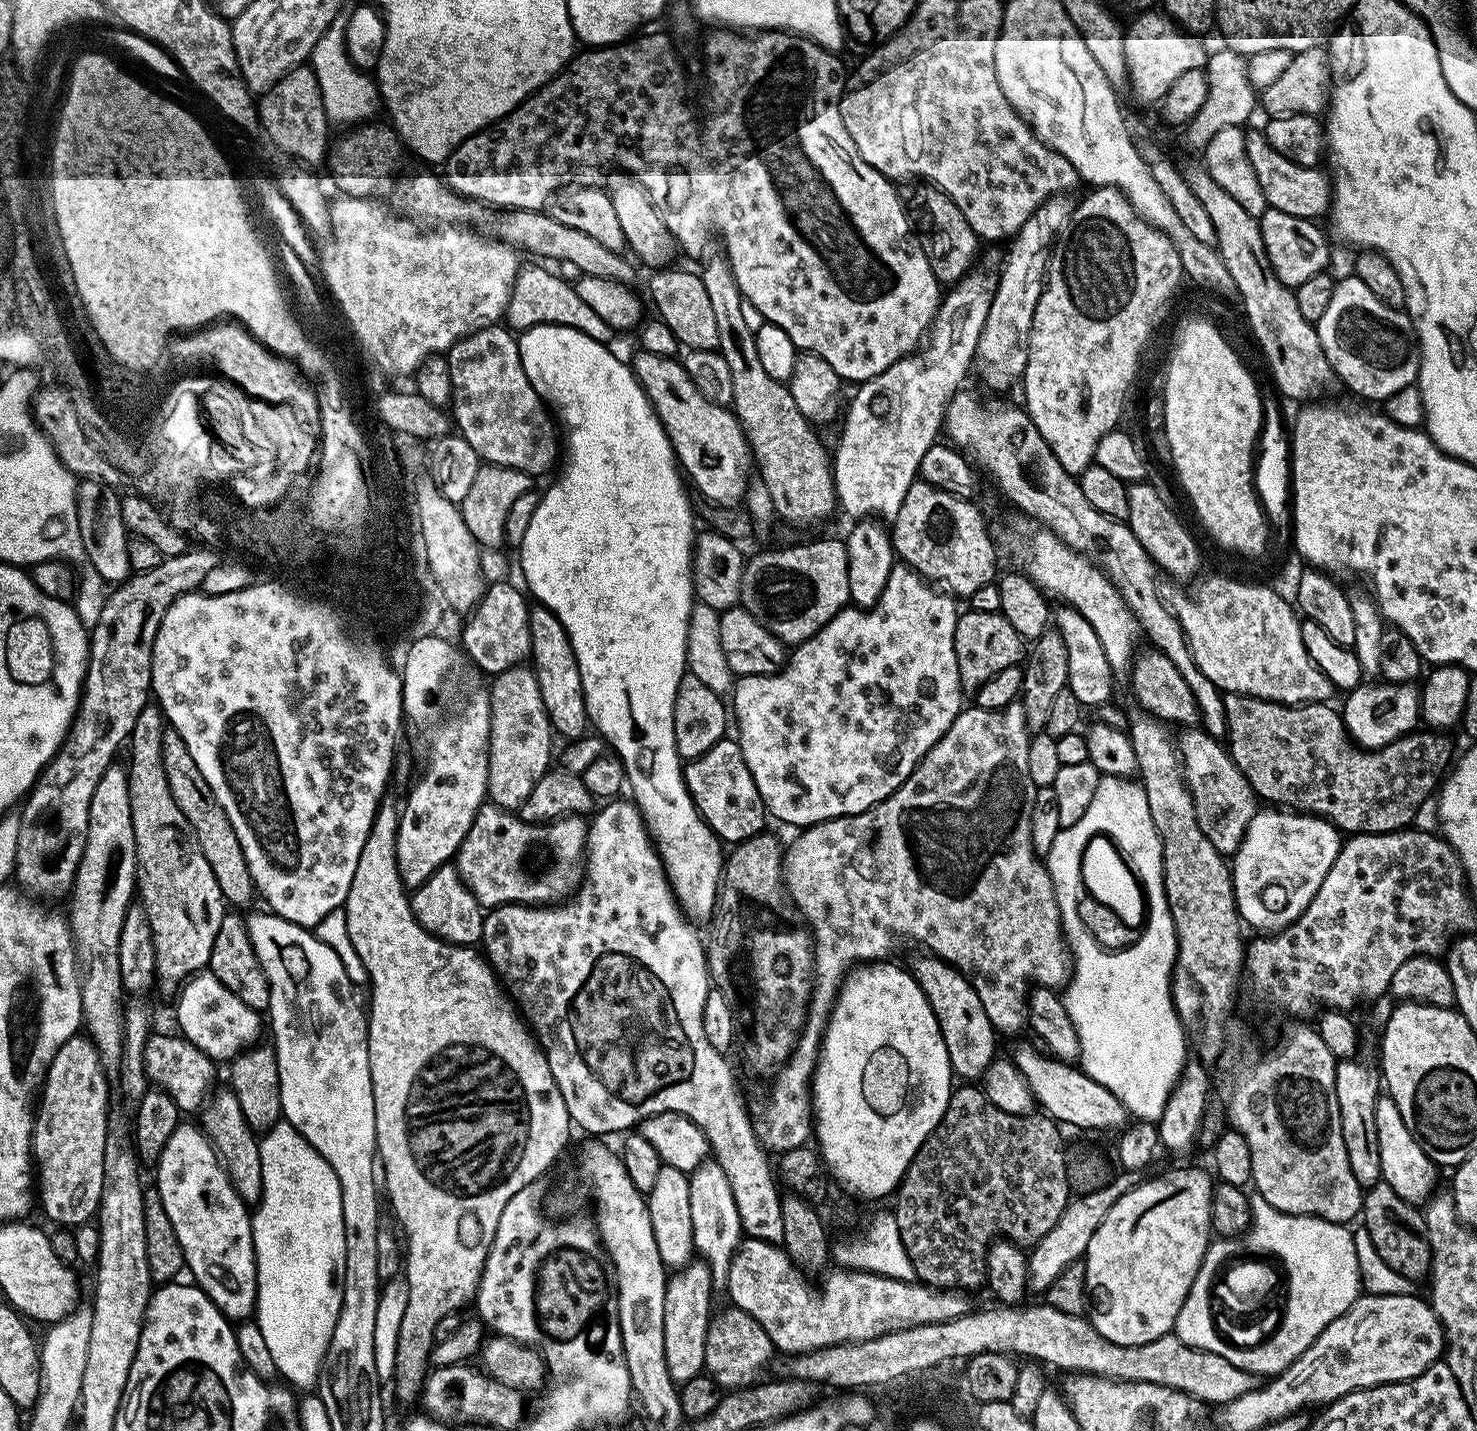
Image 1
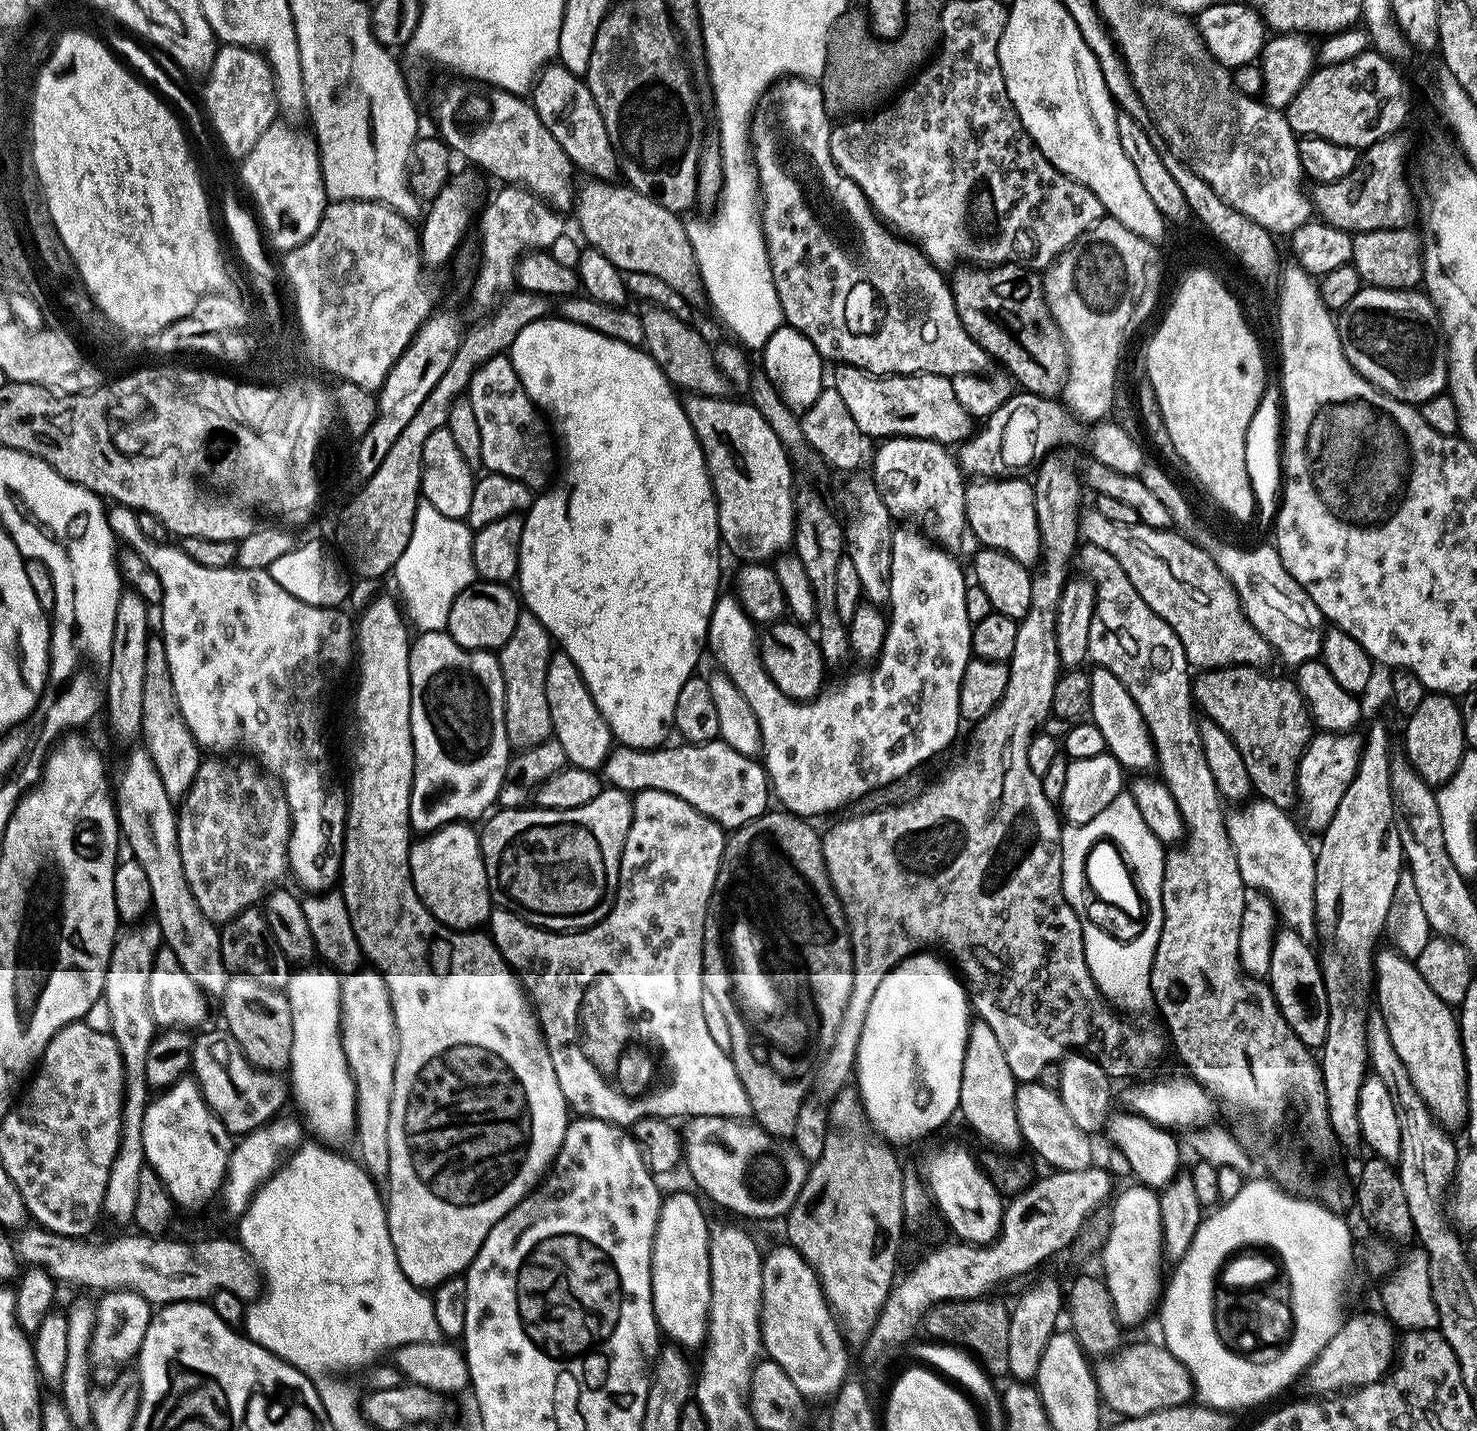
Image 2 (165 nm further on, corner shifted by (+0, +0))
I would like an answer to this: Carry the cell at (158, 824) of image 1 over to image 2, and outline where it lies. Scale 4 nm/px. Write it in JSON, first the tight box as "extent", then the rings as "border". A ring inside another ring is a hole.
{"extent":[142,639,202,802],"border":[[[149,639],[146,646],[146,674],[142,685],[142,747],[148,751],[148,757],[154,762],[154,770],[158,770],[158,778],[162,778],[162,786],[166,786],[166,794],[174,802],[183,801],[190,790],[194,778],[200,769],[202,749],[190,734],[182,714],[178,710],[178,702],[174,698],[174,686],[170,682],[170,666],[166,662],[166,646],[163,639]]]}

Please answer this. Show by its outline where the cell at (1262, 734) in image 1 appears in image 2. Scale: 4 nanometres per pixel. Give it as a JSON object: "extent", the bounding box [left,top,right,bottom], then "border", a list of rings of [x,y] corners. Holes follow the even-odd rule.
{"extent":[1191,664,1314,810],"border":[[[1234,664],[1230,668],[1210,668],[1199,673],[1200,676],[1191,681],[1192,699],[1195,707],[1207,719],[1218,722],[1226,734],[1230,734],[1230,742],[1238,746],[1238,754],[1246,761],[1246,771],[1250,774],[1250,782],[1257,797],[1269,800],[1285,810],[1297,803],[1296,771],[1299,760],[1311,743],[1314,735],[1312,713],[1302,698],[1300,687],[1295,679],[1283,680],[1280,676],[1271,676],[1268,670],[1251,668],[1249,664]]]}

